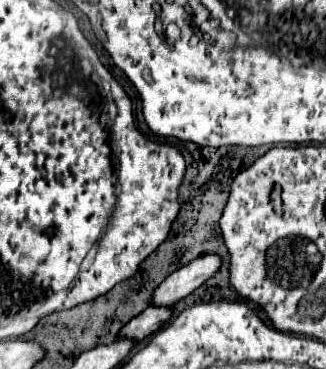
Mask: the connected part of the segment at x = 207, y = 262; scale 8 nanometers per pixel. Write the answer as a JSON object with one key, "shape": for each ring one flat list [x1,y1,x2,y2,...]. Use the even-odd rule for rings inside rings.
{"shape":[[213,253,203,255,189,265,173,271,151,295,151,305,171,307,179,299,185,299,197,287,201,287,221,265,221,259]]}

